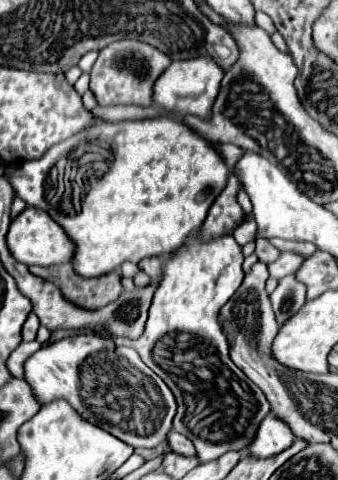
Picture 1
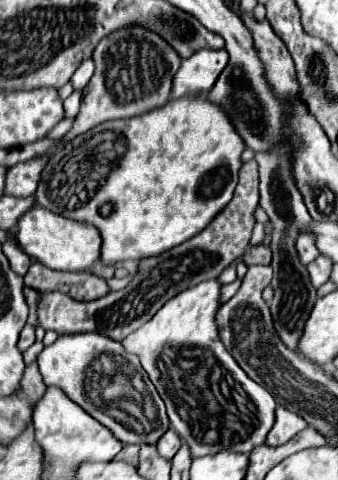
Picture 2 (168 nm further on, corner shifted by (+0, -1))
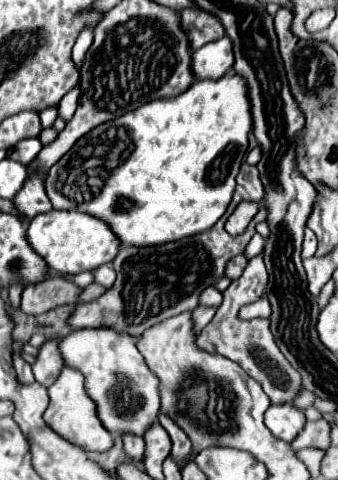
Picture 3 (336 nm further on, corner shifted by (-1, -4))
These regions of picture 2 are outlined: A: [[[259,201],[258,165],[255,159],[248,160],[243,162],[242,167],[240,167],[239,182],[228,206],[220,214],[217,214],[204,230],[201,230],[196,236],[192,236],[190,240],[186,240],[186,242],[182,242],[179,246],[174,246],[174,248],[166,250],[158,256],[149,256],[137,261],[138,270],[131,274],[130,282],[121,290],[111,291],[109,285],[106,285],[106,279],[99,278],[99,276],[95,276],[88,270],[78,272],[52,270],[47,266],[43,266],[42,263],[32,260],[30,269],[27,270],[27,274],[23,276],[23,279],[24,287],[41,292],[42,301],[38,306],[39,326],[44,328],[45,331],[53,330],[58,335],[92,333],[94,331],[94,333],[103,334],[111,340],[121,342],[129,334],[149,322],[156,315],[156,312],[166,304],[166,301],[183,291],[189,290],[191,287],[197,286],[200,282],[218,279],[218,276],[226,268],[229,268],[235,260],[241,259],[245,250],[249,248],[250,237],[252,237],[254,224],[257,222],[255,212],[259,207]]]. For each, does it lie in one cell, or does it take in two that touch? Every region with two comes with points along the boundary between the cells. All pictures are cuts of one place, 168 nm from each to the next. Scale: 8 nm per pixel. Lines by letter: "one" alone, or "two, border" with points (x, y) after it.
A: two, border (110, 291), (91, 300), (74, 299), (61, 290), (45, 290), (41, 292)

